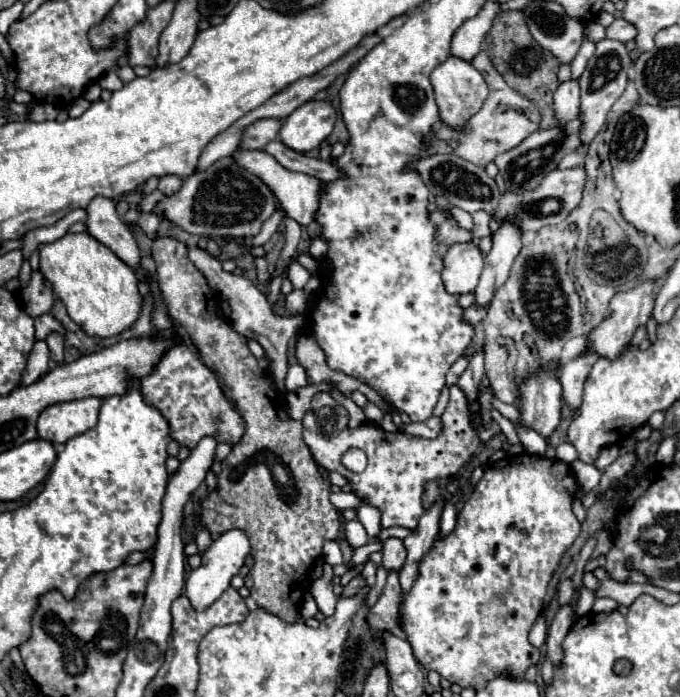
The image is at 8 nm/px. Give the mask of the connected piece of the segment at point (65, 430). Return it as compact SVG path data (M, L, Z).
M97 397L49 405L39 415L37 433L41 439L53 443L65 443L77 433L85 433L85 429L97 425L99 407L101 407L101 399Z

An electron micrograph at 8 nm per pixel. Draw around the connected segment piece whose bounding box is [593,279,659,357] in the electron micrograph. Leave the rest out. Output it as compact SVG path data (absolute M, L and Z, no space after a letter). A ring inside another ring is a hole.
M647 279L629 291L621 291L613 295L613 299L609 301L609 315L599 323L599 327L593 329L593 345L597 345L597 353L601 357L617 357L617 353L621 351L621 345L625 345L625 337L633 337L635 329L647 323L655 305L653 291L657 283L659 281L655 279Z

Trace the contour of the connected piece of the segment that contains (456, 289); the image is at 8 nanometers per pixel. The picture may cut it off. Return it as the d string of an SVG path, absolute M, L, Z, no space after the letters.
M475 243L453 245L447 249L443 265L443 285L447 293L473 293L483 269L483 253Z

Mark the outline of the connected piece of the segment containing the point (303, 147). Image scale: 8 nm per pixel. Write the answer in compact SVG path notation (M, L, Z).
M307 101L295 109L279 131L281 143L297 153L317 149L335 125L335 111L329 101Z

